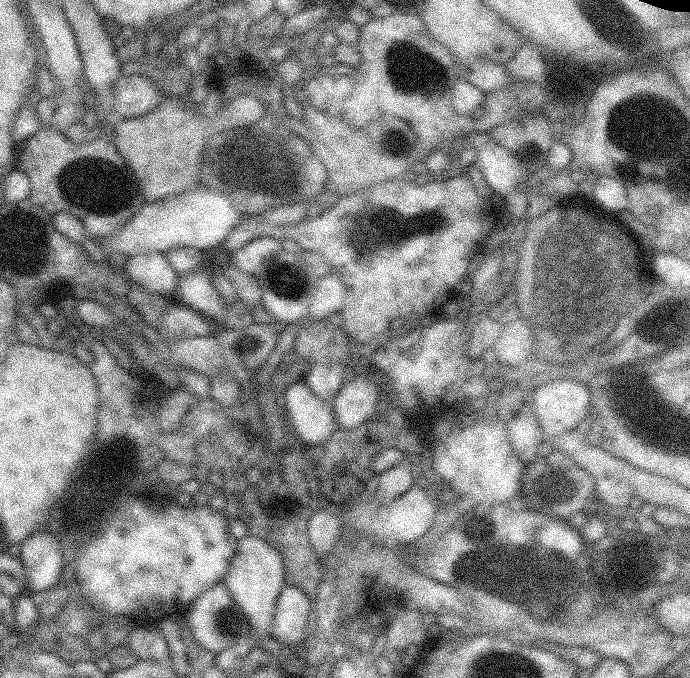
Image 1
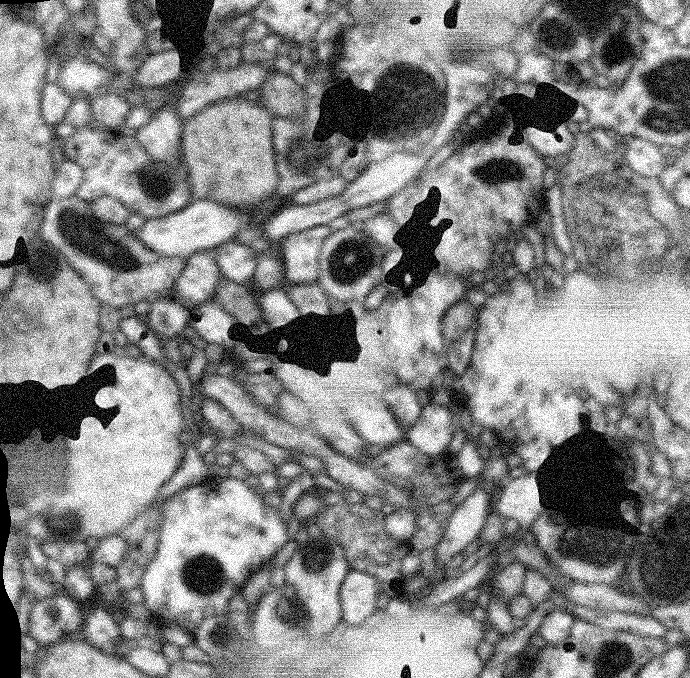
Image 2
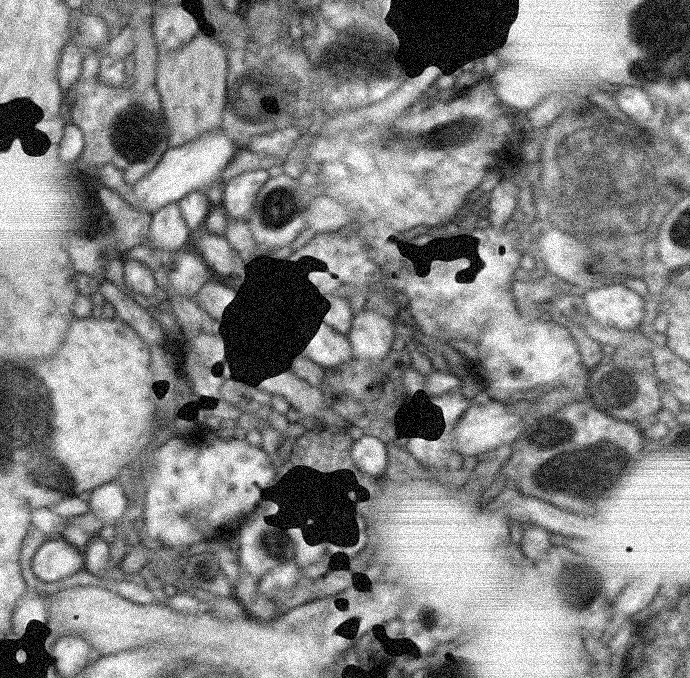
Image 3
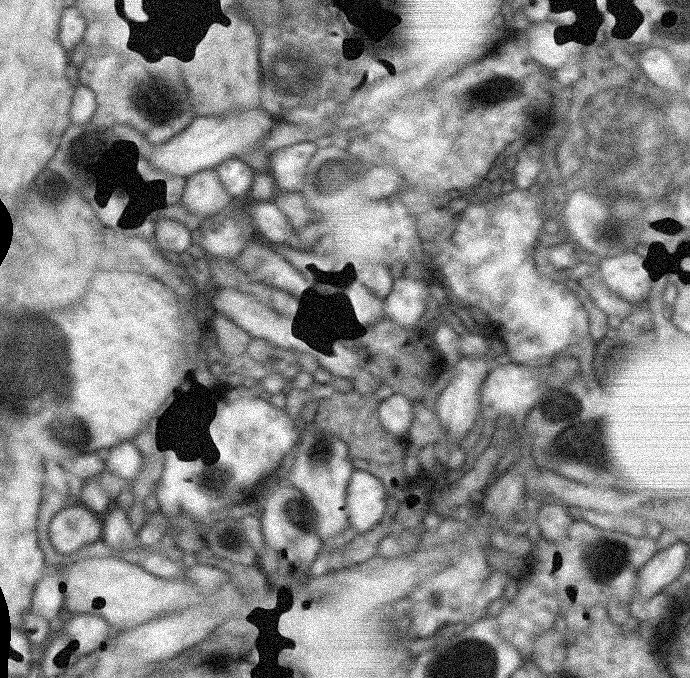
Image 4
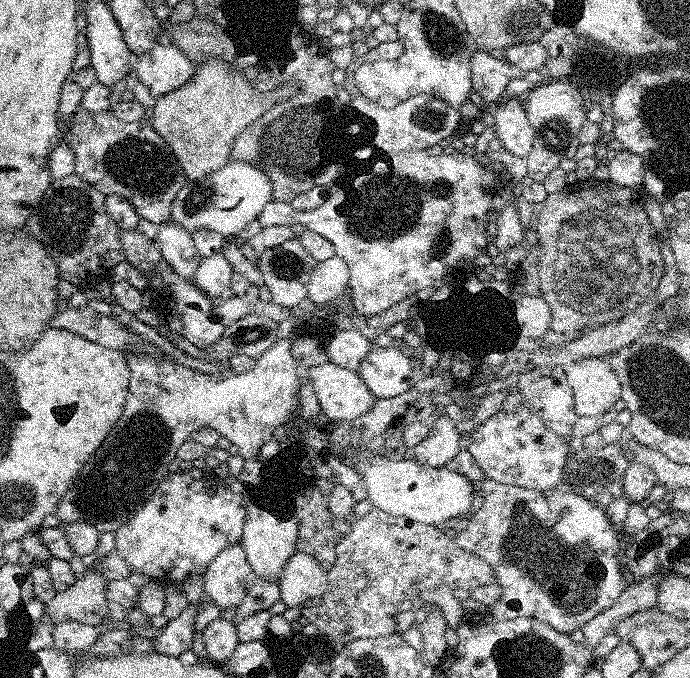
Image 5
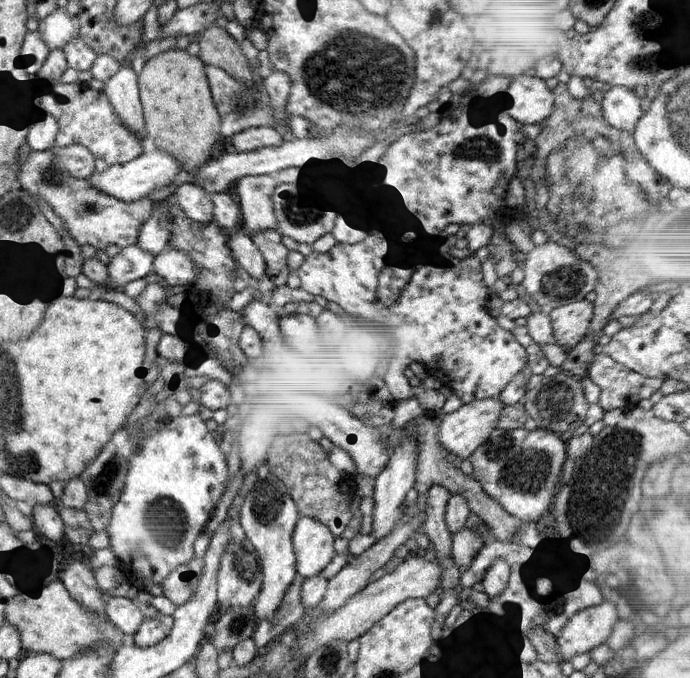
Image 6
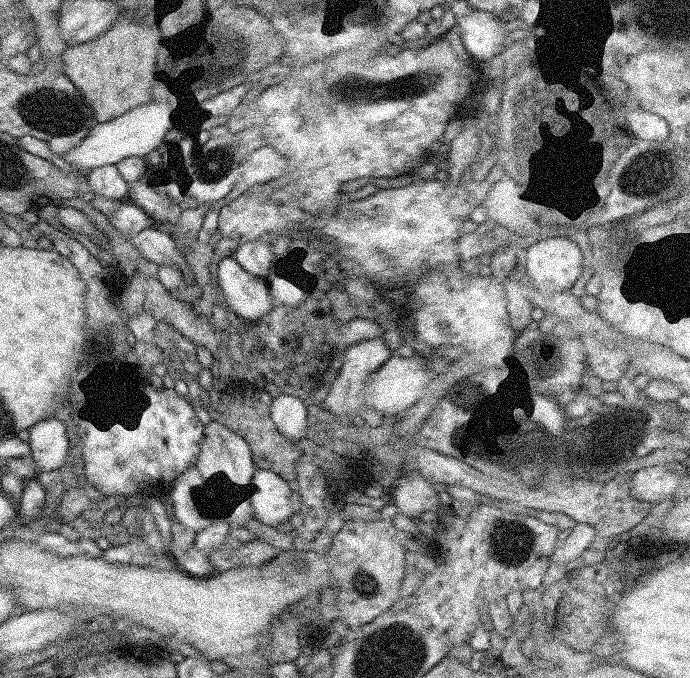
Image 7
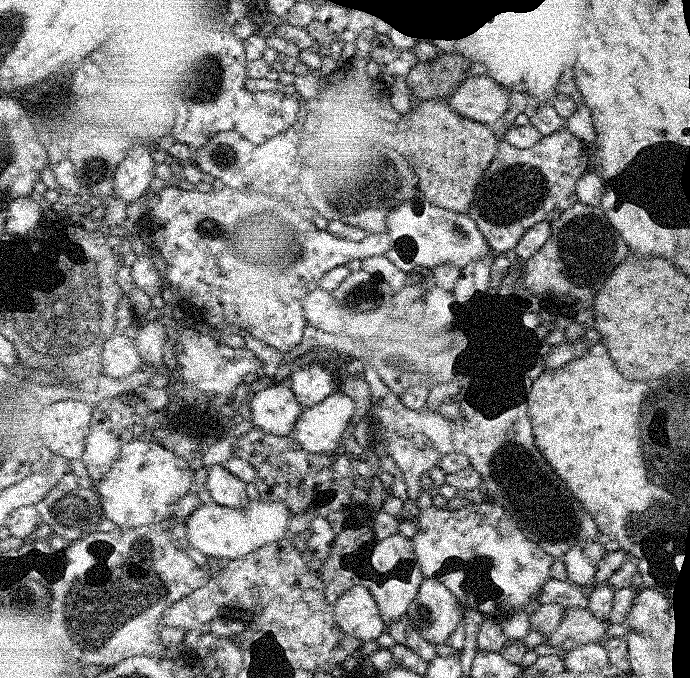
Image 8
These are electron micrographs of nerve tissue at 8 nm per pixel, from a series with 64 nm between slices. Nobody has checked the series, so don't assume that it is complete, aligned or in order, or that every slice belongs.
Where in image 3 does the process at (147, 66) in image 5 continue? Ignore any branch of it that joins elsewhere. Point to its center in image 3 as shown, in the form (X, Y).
(174, 27)

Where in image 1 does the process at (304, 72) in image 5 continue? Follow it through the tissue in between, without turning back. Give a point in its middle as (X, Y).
(271, 164)

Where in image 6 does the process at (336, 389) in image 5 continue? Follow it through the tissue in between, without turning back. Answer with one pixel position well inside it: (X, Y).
(301, 331)

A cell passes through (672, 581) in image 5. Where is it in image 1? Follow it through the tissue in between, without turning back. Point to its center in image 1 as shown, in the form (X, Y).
(682, 615)

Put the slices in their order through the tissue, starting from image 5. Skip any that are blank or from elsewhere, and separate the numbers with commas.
5, 8, 1, 7, 3, 4, 2, 6

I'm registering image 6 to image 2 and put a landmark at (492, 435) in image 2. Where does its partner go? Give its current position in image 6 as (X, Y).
(421, 366)

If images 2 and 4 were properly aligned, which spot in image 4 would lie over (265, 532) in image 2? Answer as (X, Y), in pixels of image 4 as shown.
(272, 435)

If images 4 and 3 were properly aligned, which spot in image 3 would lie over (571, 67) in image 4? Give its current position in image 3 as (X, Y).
(546, 107)

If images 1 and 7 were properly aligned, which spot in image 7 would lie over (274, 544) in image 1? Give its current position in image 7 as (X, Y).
(236, 429)

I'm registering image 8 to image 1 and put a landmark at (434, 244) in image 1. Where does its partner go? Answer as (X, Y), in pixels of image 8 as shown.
(201, 250)

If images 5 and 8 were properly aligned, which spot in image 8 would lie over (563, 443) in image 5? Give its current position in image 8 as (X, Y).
(96, 483)

